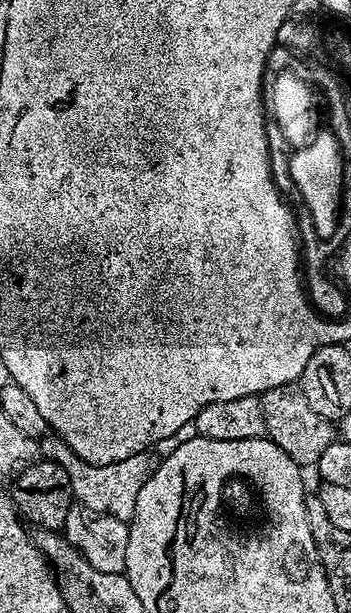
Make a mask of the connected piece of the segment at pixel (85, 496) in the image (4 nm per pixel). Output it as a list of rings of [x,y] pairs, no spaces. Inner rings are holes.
[[[50,431],[41,438],[40,453],[47,461],[60,463],[64,471],[68,471],[68,479],[72,483],[74,500],[79,505],[87,505],[97,513],[107,513],[116,519],[126,521],[134,516],[136,511],[136,495],[140,495],[140,487],[152,479],[160,460],[159,454],[154,451],[128,455],[128,459],[120,459],[120,463],[107,465],[93,465],[72,452],[64,444],[57,433]],[[157,454],[157,455],[156,455]]]

